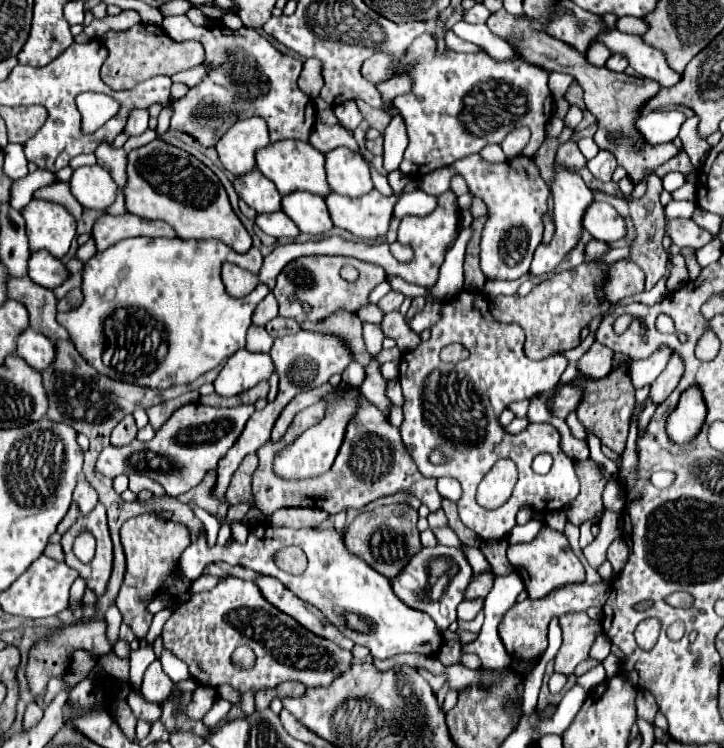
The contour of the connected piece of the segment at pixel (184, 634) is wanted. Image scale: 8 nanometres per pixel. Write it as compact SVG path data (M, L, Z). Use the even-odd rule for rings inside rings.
M234 576L220 578L220 582L212 590L194 594L188 600L188 604L174 608L172 616L166 620L162 628L162 638L164 638L164 648L172 650L180 660L188 664L190 674L196 682L206 686L228 684L240 692L246 692L246 690L258 692L262 688L274 688L286 680L298 680L308 688L328 686L334 680L334 676L338 676L340 672L346 672L346 668L350 668L352 664L350 650L342 650L334 642L322 640L320 636L306 632L296 620L290 620L290 616L278 612L272 604L266 604L266 600L262 600L262 594L258 592L258 588L254 588L252 582L246 582ZM242 644L254 650L256 662L252 668L240 668L232 662L232 652Z

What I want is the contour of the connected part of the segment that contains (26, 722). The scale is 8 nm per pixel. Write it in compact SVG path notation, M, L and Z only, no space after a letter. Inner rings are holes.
M30 702L28 708L26 708L26 714L24 714L24 720L22 720L22 730L28 732L32 726L38 724L38 718L40 718L40 716L36 714L36 704Z

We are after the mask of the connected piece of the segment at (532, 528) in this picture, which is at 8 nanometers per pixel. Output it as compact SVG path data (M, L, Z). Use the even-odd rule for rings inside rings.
M530 520L530 522L528 522L528 524L524 524L524 526L516 526L516 528L510 532L508 542L510 542L510 544L530 542L530 540L534 540L534 538L536 538L536 534L540 532L540 526L542 526L542 522L540 522L540 520Z

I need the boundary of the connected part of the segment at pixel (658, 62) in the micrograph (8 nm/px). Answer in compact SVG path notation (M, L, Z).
M604 16L604 22L608 24L608 32L600 34L596 40L606 44L610 52L622 52L630 66L644 78L656 80L662 88L670 88L680 82L680 74L674 72L668 64L662 52L656 48L650 48L648 44L642 42L640 36L636 34L624 34L616 30L616 18L614 16Z

